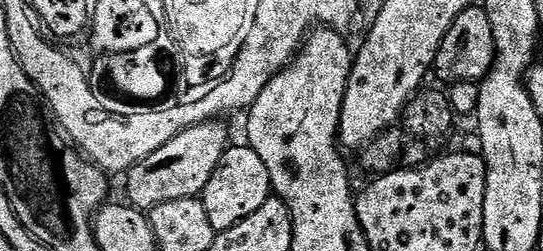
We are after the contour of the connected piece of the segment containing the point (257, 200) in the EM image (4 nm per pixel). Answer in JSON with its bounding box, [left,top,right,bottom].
[201,143,273,233]

